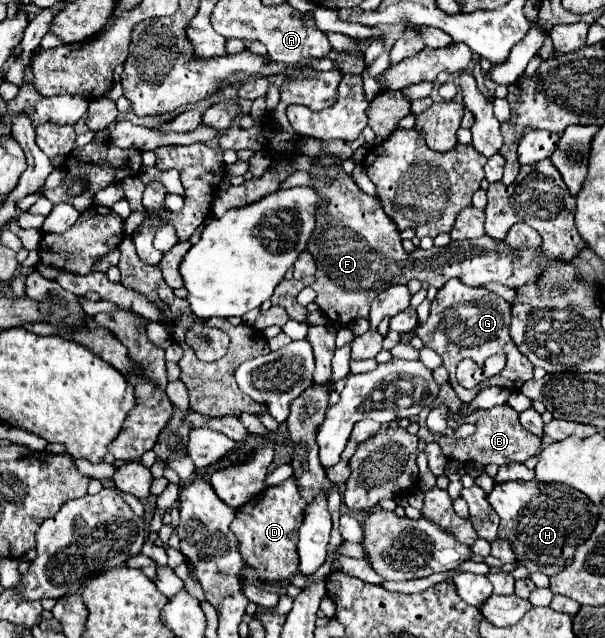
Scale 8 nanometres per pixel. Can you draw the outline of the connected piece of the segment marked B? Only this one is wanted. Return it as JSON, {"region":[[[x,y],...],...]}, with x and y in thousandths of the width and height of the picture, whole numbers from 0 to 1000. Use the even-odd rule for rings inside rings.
{"region":[[[831,633],[831,636],[821,636],[821,639],[812,639],[812,643],[795,643],[795,646],[779,646],[772,655],[765,655],[765,661],[779,661],[788,668],[788,677],[772,683],[772,687],[742,687],[742,683],[722,683],[716,677],[709,677],[709,671],[702,668],[702,658],[706,658],[706,649],[709,649],[712,639],[699,639],[696,649],[693,649],[693,690],[702,690],[702,693],[726,693],[729,702],[732,702],[732,712],[739,718],[749,718],[749,721],[759,721],[765,727],[772,724],[792,724],[792,727],[845,727],[845,724],[868,724],[871,718],[891,712],[894,705],[894,690],[888,683],[878,683],[874,677],[868,677],[868,671],[861,668],[858,661],[858,649],[841,636],[841,633]]]}

